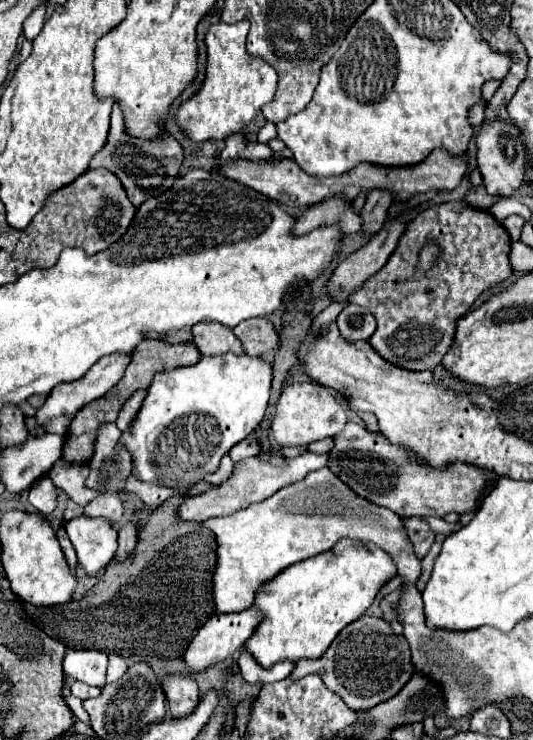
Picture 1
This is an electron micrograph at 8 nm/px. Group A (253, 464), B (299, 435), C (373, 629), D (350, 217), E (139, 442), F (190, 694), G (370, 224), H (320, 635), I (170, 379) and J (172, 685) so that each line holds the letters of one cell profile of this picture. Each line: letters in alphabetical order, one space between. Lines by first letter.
A
B
C
D
E I
F J
G
H

